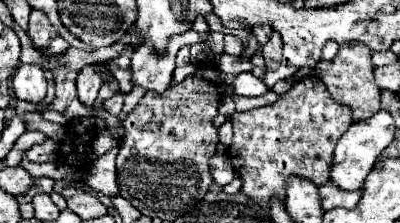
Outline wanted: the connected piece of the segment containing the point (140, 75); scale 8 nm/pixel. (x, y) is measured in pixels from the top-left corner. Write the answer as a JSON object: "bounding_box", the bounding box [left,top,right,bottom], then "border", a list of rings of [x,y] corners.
{"bounding_box":[132,31,202,93],"border":[[[186,31],[182,35],[170,37],[166,49],[158,53],[150,41],[142,43],[134,55],[132,55],[132,81],[134,85],[140,85],[154,93],[164,93],[170,87],[172,71],[174,71],[174,59],[178,49],[182,49],[188,43],[202,41],[196,31]]]}

